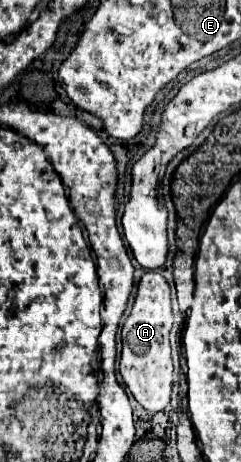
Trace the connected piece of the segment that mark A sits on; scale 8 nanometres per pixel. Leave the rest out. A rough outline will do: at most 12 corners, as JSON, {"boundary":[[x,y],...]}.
{"boundary":[[159,271],[139,281],[119,373],[151,413],[171,401],[173,311]]}

